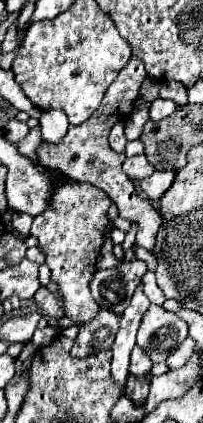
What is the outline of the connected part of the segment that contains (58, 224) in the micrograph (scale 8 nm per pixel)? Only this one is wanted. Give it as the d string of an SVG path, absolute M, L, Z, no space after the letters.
M60 184L54 190L50 208L33 217L30 235L40 240L40 246L46 252L46 264L52 270L52 280L58 284L58 292L64 300L66 318L76 324L90 322L100 310L90 294L90 280L96 272L96 258L104 244L104 228L110 224L106 216L108 206L110 200L106 194L90 184Z

